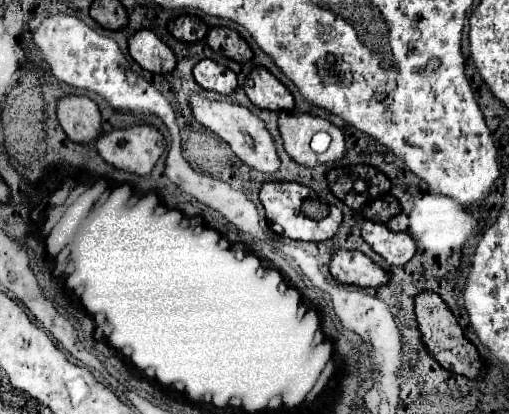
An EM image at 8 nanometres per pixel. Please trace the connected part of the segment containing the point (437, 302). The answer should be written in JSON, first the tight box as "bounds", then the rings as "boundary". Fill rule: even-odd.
{"bounds":[415,292,483,380],"boundary":[[[421,292],[415,298],[415,314],[417,314],[417,322],[419,322],[419,330],[423,334],[423,344],[429,348],[431,356],[447,370],[467,376],[471,380],[483,376],[483,360],[477,354],[477,348],[463,336],[461,326],[457,324],[455,316],[451,314],[451,310],[445,306],[445,302],[435,294],[435,292]]]}

